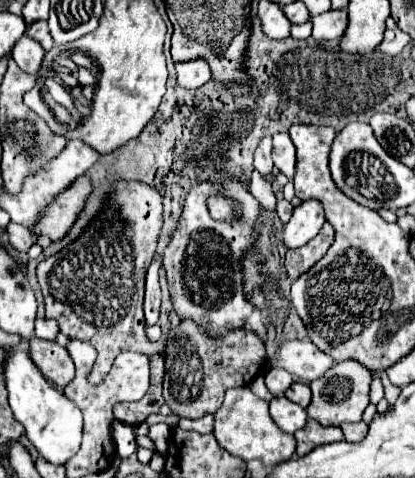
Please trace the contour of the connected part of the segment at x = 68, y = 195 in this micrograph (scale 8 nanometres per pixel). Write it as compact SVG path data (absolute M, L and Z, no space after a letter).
M85 176L75 180L75 184L67 188L67 192L61 192L61 196L55 196L55 200L51 200L53 204L51 208L47 208L47 216L39 220L39 228L35 228L35 234L49 236L51 240L59 240L61 236L65 236L65 232L71 228L77 214L81 212L89 192L91 184Z

